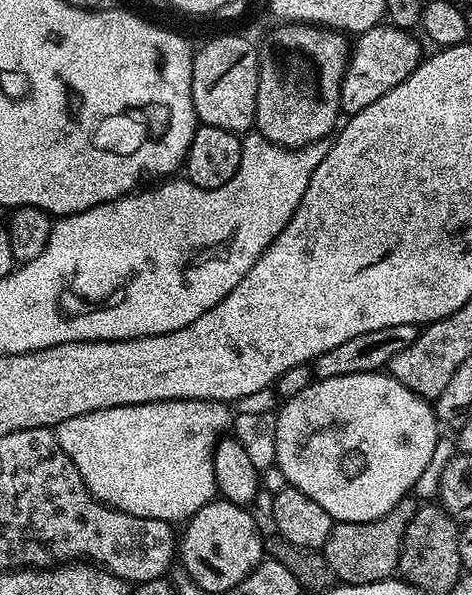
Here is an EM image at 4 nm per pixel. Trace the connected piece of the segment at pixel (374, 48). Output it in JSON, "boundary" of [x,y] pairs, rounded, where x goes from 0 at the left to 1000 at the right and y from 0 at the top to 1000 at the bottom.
{"boundary":[[[811,37],[788,44],[788,50],[756,55],[752,71],[737,87],[733,123],[725,126],[725,150],[720,151],[720,171],[725,188],[748,192],[771,185],[771,178],[788,178],[797,165],[814,165],[822,151],[847,145],[873,118],[896,99],[898,86],[886,76],[888,62],[856,49],[837,47],[824,37]]]}

